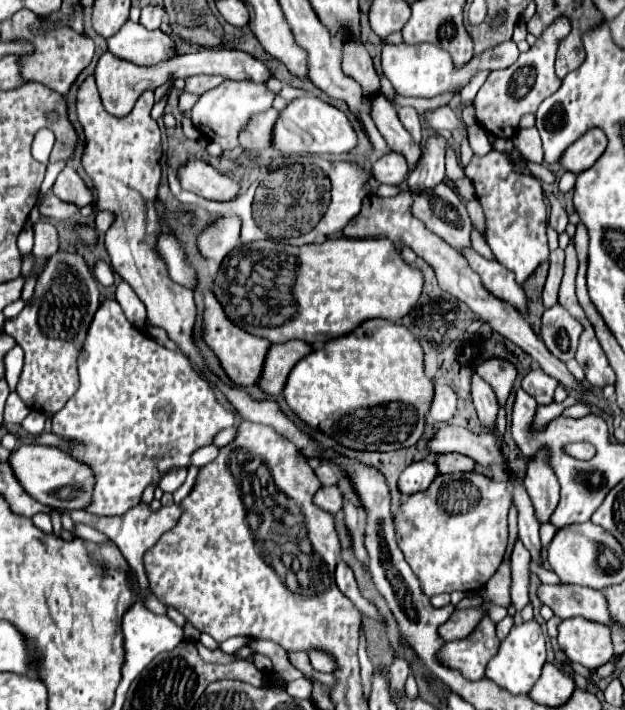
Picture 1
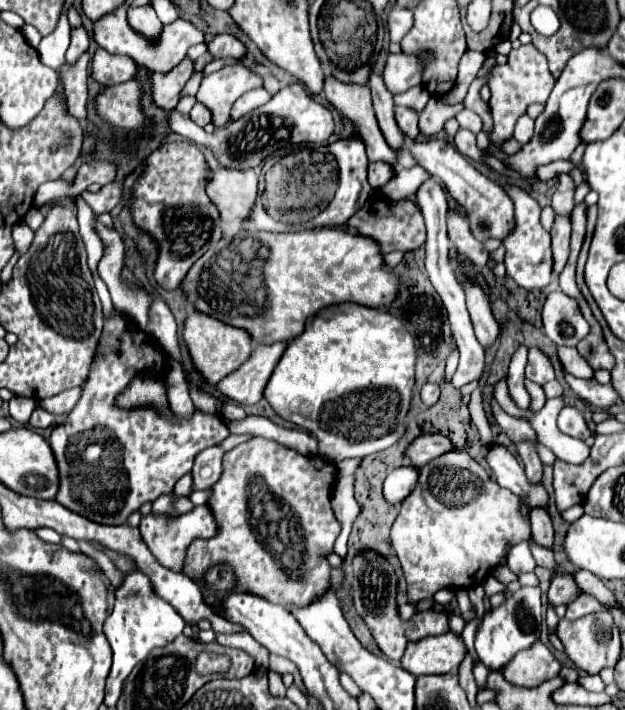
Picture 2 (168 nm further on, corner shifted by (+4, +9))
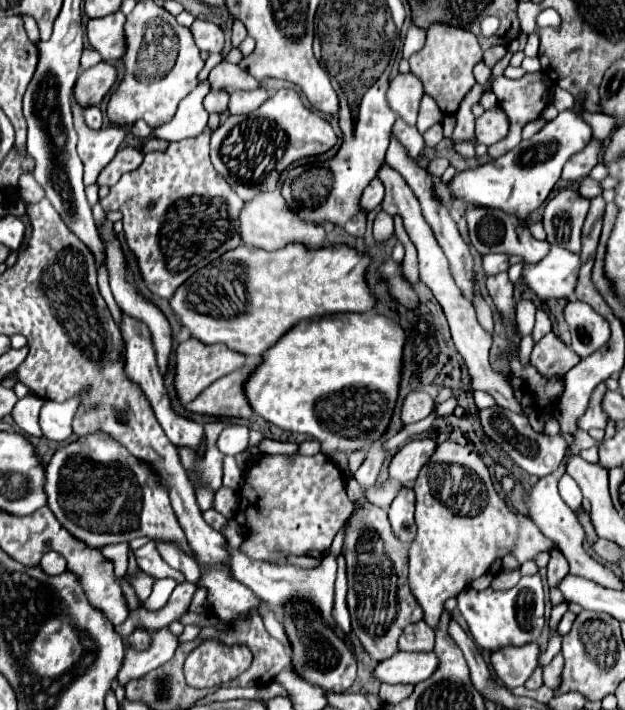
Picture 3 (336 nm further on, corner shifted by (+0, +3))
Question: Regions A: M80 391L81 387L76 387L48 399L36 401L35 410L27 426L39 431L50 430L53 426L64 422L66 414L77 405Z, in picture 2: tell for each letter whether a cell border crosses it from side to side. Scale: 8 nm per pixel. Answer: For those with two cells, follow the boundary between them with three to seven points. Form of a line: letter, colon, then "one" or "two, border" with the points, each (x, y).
A: two, border (36, 407), (40, 407), (52, 415), (65, 415)

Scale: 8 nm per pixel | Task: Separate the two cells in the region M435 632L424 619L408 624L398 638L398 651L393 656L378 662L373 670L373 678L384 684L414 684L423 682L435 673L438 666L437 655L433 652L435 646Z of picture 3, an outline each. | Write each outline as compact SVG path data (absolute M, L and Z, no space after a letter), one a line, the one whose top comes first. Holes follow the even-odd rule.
M424 619L408 624L398 638L398 651L432 652L435 646L435 632Z
M401 652L378 662L373 678L384 684L414 684L423 682L435 673L437 655L432 652Z

